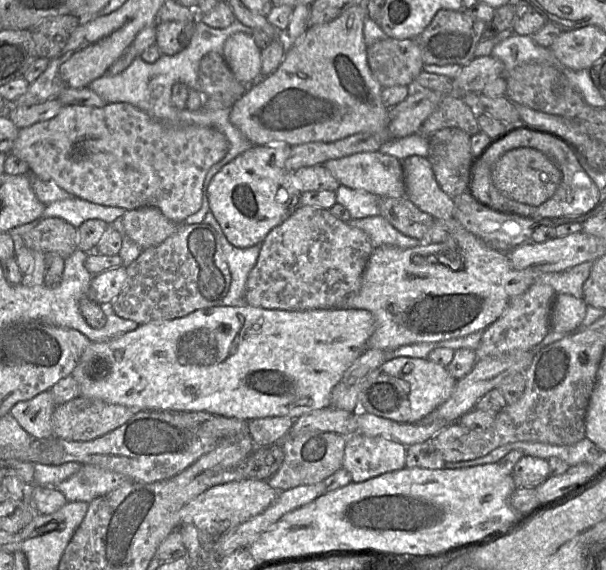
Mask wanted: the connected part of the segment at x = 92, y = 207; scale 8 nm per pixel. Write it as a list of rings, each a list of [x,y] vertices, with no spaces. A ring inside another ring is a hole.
[[[79,198],[54,201],[46,205],[43,217],[64,219],[76,228],[89,219],[100,219],[111,225],[117,218],[123,217],[125,209],[105,206]]]

